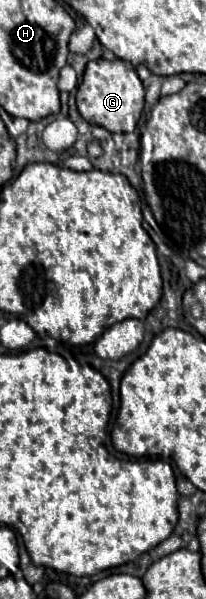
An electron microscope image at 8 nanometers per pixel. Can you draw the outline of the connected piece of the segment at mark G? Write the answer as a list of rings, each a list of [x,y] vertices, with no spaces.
[[[119,58],[115,60],[91,60],[87,62],[83,82],[77,88],[79,114],[89,122],[107,128],[109,132],[133,132],[143,110],[145,88],[135,68]]]

